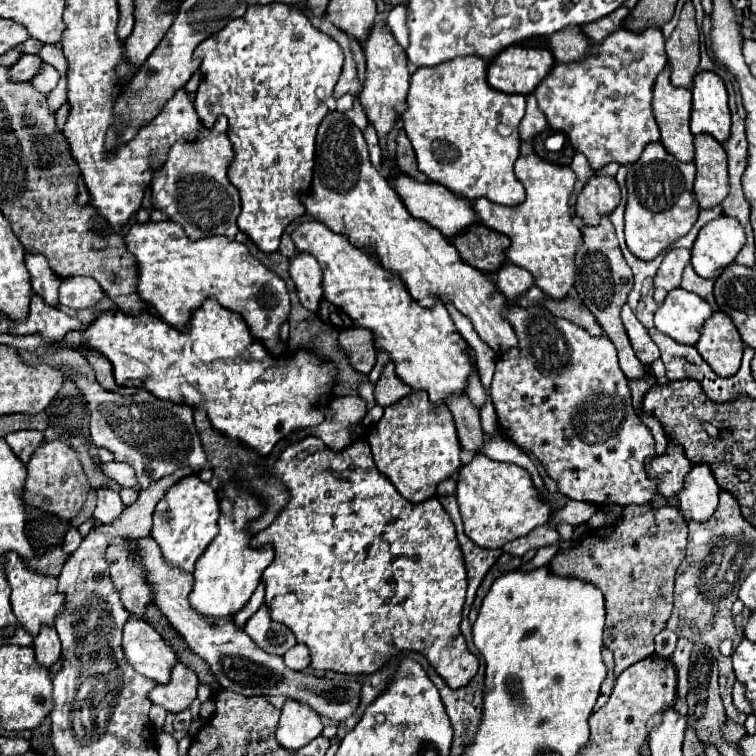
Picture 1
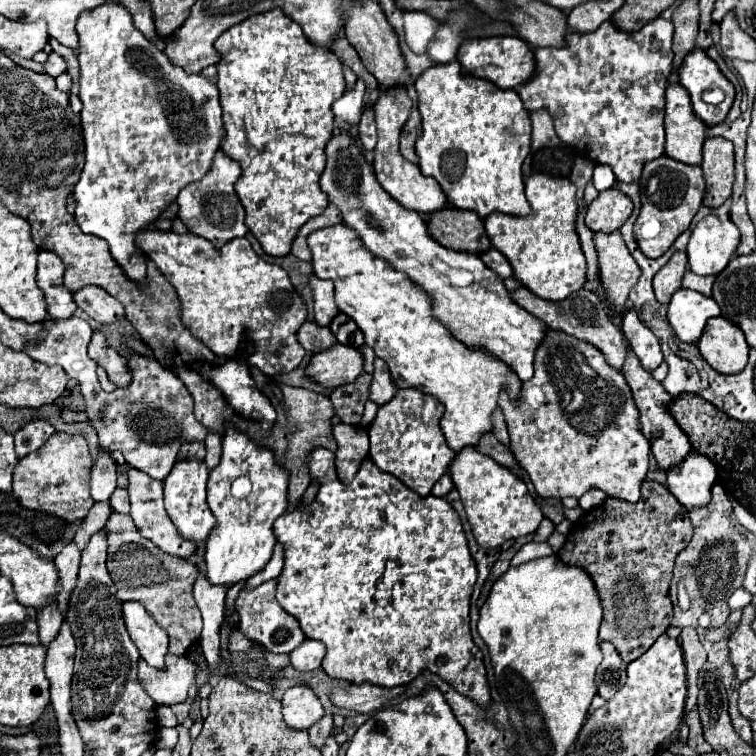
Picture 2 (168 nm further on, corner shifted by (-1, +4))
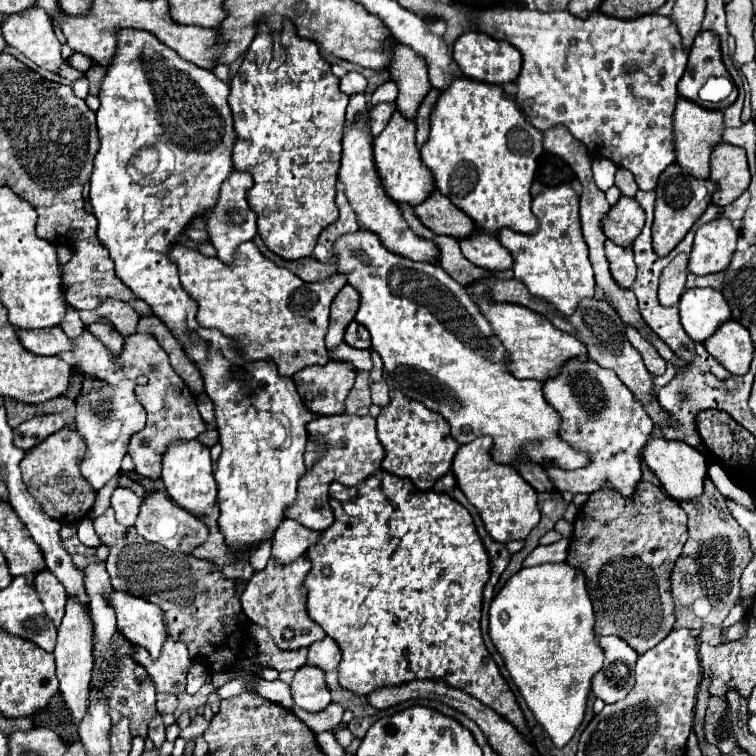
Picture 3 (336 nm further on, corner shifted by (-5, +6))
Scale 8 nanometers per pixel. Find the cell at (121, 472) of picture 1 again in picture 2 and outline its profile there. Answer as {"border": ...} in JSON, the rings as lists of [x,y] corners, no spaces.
{"border":[[[127,467],[127,479],[129,479],[129,495],[131,495],[131,519],[135,521],[137,529],[141,531],[143,537],[151,539],[161,551],[175,555],[175,557],[189,557],[195,553],[195,545],[187,539],[181,539],[177,535],[177,529],[169,521],[165,507],[163,507],[163,483],[151,479],[143,471],[137,471],[135,467]]]}

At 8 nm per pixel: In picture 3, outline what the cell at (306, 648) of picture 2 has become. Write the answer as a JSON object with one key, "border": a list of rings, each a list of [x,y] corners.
{"border":[[[325,637],[323,641],[315,641],[309,647],[307,663],[315,665],[315,667],[319,667],[323,671],[335,671],[339,661],[341,661],[341,649],[331,637]]]}

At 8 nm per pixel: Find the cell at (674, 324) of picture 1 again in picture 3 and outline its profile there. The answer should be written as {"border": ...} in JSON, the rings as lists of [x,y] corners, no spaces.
{"border":[[[687,289],[679,301],[681,325],[693,341],[705,341],[731,319],[729,305],[717,289]]]}

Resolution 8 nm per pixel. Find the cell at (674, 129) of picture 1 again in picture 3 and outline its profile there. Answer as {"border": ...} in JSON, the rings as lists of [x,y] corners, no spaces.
{"border":[[[679,99],[675,109],[675,151],[677,151],[677,163],[691,173],[691,177],[709,179],[709,157],[711,151],[721,143],[723,133],[723,111],[717,109],[703,109],[693,101]]]}

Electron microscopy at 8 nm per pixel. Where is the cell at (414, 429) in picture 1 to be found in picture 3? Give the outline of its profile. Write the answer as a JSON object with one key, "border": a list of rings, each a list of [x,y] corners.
{"border":[[[391,391],[391,403],[381,409],[377,417],[377,435],[385,447],[383,469],[391,475],[411,479],[421,491],[429,491],[433,483],[443,477],[453,463],[459,443],[449,435],[449,425],[435,411],[405,397],[399,391]]]}

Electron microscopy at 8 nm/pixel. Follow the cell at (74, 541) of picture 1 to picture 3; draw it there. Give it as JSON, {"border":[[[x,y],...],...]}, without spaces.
{"border":[[[69,597],[67,607],[65,607],[65,617],[59,625],[59,639],[57,647],[53,651],[55,663],[57,663],[57,679],[59,679],[59,689],[63,693],[63,699],[73,715],[73,723],[79,723],[81,717],[87,711],[89,705],[89,683],[91,683],[91,669],[93,669],[93,641],[91,641],[91,621],[81,609],[81,605]]]}

